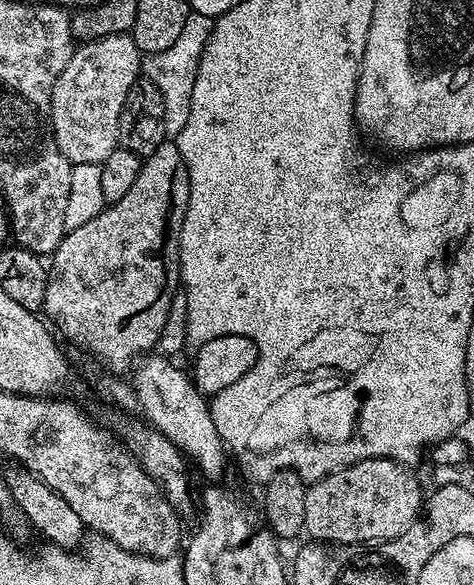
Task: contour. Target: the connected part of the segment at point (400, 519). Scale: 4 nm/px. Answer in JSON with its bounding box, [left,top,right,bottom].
[304,458,426,544]

